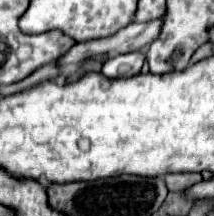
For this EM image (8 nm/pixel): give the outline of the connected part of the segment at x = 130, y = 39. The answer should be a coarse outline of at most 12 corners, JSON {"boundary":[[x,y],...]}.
{"boundary":[[163,18],[121,28],[113,36],[77,42],[59,68],[99,54],[145,50]]}

